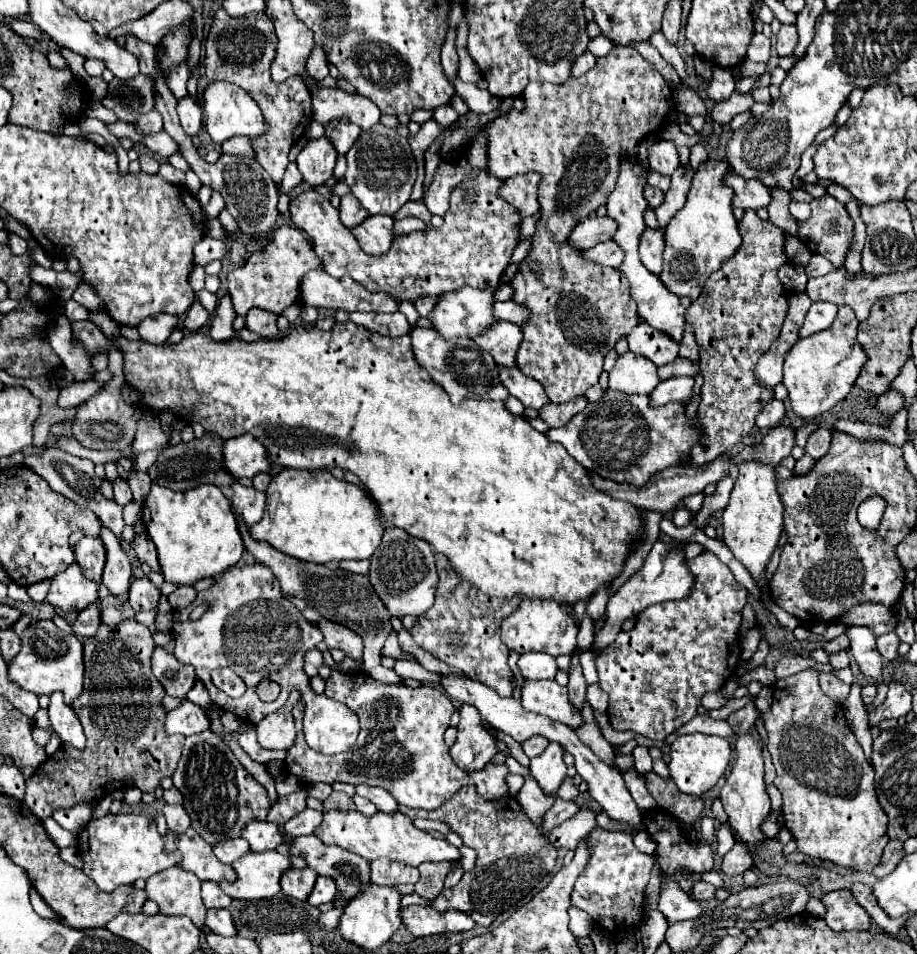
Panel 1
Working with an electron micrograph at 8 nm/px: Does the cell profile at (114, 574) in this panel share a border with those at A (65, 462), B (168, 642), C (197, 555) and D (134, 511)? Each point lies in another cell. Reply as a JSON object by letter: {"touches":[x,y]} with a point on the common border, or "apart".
{"A":{"touches":[114,534]},"B":"apart","C":"apart","D":"apart"}

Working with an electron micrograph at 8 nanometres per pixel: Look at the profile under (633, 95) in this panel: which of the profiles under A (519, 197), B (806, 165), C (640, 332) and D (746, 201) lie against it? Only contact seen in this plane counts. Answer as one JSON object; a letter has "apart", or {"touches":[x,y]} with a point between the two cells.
{"A":{"touches":[537,186]},"B":"apart","C":{"touches":[632,329]},"D":"apart"}

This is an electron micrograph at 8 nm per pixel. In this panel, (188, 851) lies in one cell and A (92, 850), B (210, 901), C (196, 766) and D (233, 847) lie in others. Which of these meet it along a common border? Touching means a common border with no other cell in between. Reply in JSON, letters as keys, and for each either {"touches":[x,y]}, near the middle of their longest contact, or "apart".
{"A":{"touches":[181,855]},"B":{"touches":[210,880]},"C":{"touches":[201,836]},"D":{"touches":[218,858]}}

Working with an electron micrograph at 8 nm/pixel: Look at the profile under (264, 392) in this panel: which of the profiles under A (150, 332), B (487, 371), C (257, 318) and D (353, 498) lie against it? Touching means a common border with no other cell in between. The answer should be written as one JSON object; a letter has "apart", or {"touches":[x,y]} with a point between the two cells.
{"A":{"touches":[152,342]},"B":{"touches":[440,384]},"C":{"touches":[271,338]},"D":{"touches":[374,503]}}

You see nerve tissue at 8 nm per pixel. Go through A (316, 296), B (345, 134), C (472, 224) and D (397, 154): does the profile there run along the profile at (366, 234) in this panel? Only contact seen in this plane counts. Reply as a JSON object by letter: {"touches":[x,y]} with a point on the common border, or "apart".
{"A":"apart","B":"apart","C":{"touches":[364,251]},"D":{"touches":[382,214]}}

